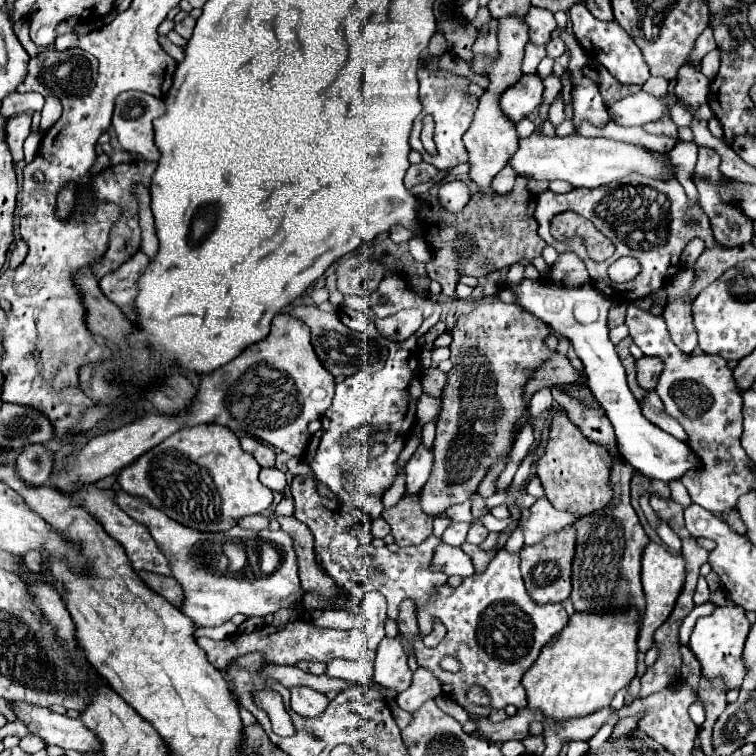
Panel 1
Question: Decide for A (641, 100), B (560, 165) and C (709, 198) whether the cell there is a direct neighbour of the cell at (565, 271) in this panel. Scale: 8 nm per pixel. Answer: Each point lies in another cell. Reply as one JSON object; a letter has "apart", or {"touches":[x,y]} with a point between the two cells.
{"A":"apart","B":"apart","C":"apart"}

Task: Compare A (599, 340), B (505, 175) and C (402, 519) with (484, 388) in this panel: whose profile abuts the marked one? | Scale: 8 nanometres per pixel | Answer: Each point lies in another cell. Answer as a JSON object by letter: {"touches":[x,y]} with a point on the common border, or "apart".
{"A":{"touches":[535,316]},"B":"apart","C":{"touches":[421,506]}}

